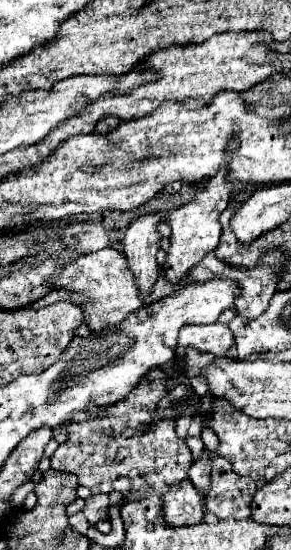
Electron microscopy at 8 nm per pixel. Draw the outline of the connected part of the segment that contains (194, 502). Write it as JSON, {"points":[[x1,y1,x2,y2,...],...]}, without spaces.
{"points":[[189,477,177,487,171,487,163,497,163,517,173,527,197,525,203,521,203,513,203,495,195,489]]}

